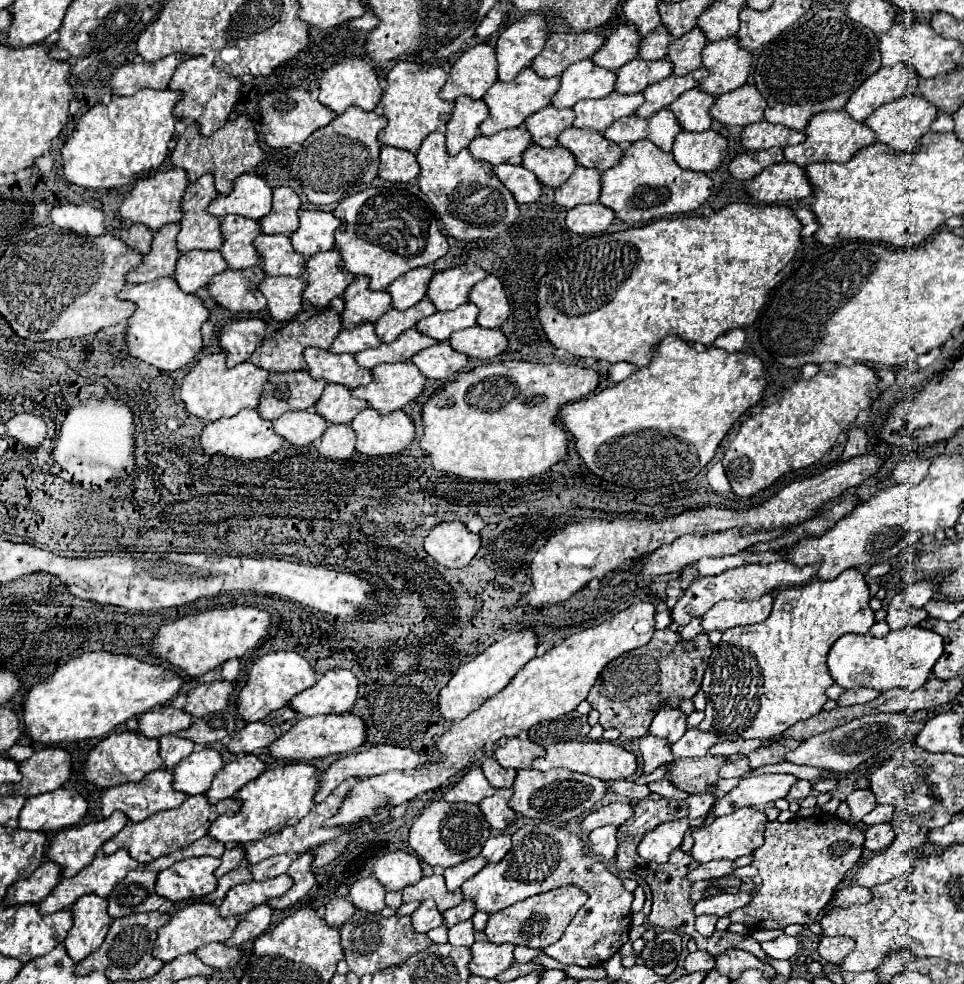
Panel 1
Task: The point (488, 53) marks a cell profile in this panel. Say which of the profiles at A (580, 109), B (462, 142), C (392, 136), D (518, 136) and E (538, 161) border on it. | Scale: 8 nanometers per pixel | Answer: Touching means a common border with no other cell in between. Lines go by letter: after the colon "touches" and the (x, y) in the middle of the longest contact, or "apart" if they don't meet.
A: apart
B: touches (468, 97)
C: touches (440, 88)
D: apart
E: apart

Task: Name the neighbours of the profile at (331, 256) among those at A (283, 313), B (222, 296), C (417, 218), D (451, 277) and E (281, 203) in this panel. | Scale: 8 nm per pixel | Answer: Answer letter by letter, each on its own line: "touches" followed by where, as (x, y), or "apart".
A: touches (303, 288)
B: apart
C: touches (343, 263)
D: apart
E: apart

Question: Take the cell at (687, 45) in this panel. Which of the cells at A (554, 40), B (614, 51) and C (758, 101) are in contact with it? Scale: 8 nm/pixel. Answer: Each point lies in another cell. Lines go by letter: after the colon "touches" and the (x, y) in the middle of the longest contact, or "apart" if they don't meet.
A: apart
B: apart
C: apart

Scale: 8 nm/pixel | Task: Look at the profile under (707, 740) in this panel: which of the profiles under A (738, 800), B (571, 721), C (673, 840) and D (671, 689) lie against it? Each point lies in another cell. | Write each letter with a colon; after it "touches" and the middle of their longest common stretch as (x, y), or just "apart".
A: apart
B: apart
C: apart
D: apart

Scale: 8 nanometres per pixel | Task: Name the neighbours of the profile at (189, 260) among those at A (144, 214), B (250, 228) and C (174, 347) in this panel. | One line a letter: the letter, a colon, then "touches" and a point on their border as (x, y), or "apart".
A: apart
B: touches (223, 258)
C: touches (180, 288)

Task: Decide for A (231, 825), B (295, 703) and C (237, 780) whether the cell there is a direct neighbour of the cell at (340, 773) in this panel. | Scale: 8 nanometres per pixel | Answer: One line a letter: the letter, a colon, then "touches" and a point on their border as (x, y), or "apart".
A: touches (315, 789)
B: apart
C: apart

